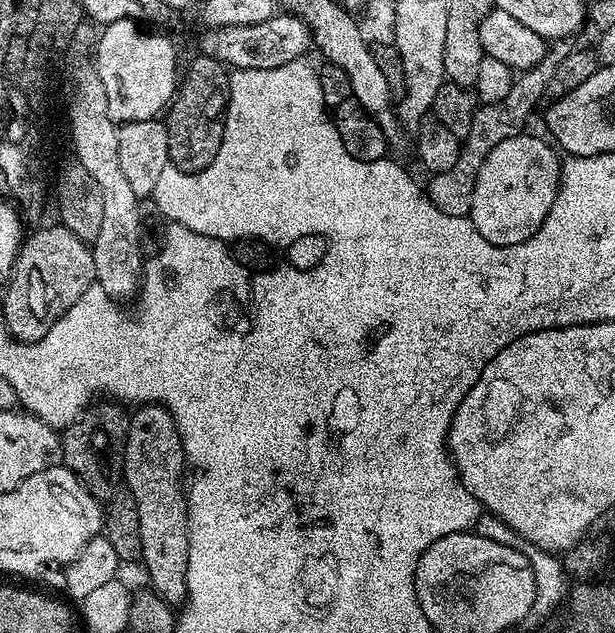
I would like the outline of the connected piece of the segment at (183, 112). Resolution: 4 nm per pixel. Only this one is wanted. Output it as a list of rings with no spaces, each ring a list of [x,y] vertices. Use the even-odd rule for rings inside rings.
[[[197,54],[189,69],[186,72],[184,69],[179,89],[164,117],[169,162],[179,170],[198,172],[211,166],[215,154],[219,154],[225,129],[225,107],[229,105],[229,78],[226,65],[204,54]]]

